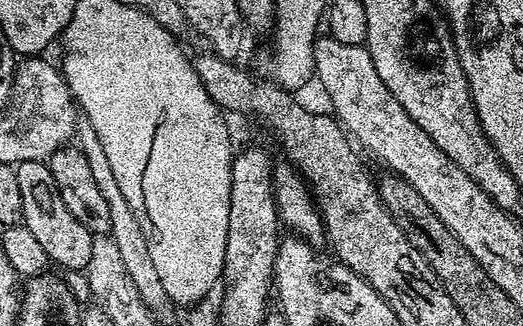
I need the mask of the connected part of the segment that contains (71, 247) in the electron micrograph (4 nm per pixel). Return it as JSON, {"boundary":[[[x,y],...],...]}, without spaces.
{"boundary":[[[28,160],[16,165],[16,170],[23,198],[23,223],[27,230],[31,230],[31,234],[35,234],[39,246],[43,246],[43,254],[47,254],[54,265],[70,268],[68,271],[73,274],[88,268],[94,235],[75,222],[71,210],[63,206],[63,198],[59,198],[59,190],[55,186],[55,178],[51,178],[48,163],[44,160]]]}

